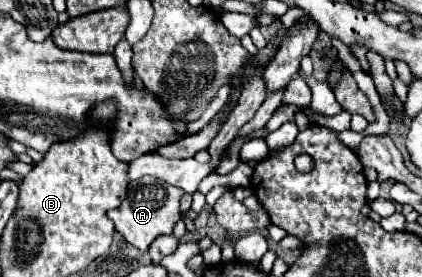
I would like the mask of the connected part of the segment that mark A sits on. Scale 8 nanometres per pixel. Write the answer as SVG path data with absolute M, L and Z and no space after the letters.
M144 176L136 182L128 184L128 192L120 208L114 208L108 212L108 218L114 222L116 230L124 236L124 240L138 250L146 252L154 238L162 234L172 234L176 222L180 220L180 196L184 192L180 188L170 186L164 180L158 180L154 176Z

